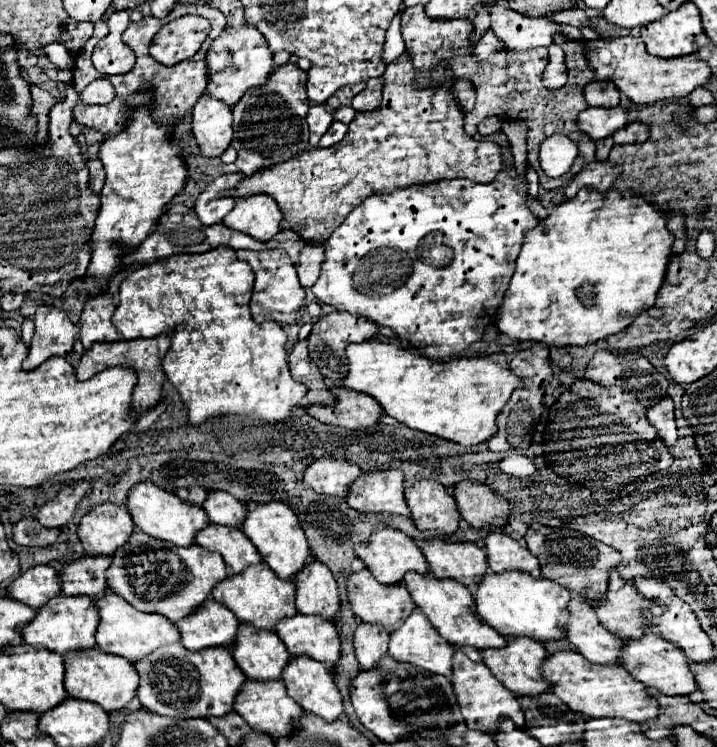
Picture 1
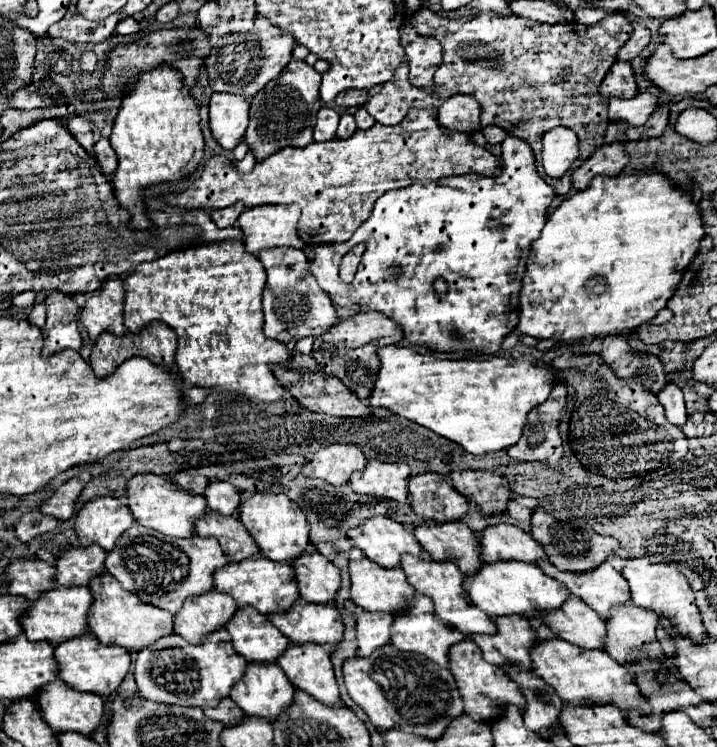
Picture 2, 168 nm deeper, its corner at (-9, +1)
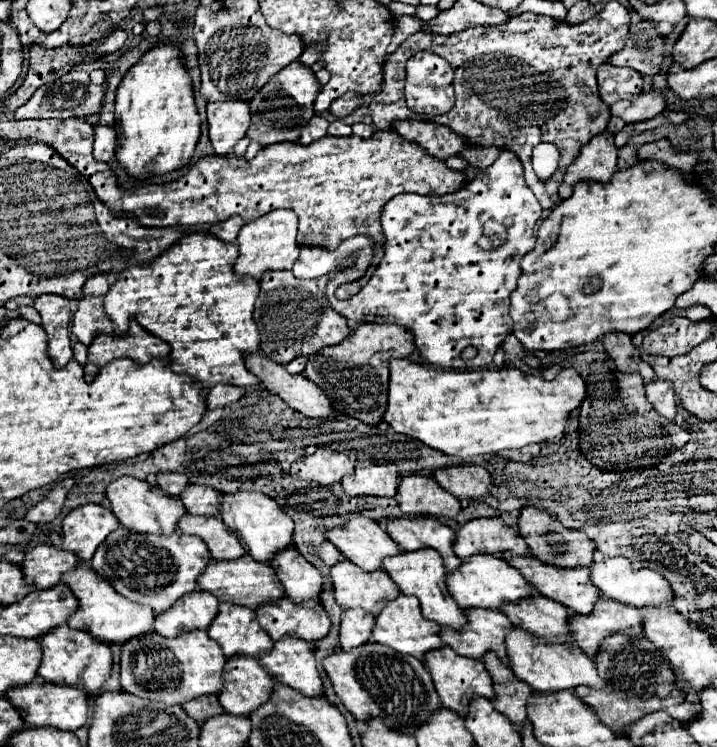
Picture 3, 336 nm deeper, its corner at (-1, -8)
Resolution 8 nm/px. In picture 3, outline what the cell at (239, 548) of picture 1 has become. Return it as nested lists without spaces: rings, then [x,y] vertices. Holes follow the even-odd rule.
[[[184,515],[178,521],[178,527],[182,533],[188,535],[198,535],[204,539],[204,543],[210,549],[212,559],[216,561],[228,561],[228,559],[238,559],[246,551],[240,545],[238,537],[234,531],[230,531],[222,519],[218,517],[196,517],[196,515]]]

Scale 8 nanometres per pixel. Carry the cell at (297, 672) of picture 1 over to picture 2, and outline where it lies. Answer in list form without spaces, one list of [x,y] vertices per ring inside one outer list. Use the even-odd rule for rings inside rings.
[[[306,642],[304,646],[290,644],[278,666],[284,670],[284,674],[288,674],[288,680],[296,688],[314,696],[318,702],[328,706],[336,706],[340,702],[330,654],[322,646],[312,642]]]

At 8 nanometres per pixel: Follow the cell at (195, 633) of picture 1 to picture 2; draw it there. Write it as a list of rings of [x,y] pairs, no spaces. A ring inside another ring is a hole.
[[[216,590],[188,598],[182,610],[174,616],[174,632],[192,644],[200,644],[212,632],[224,628],[236,610],[236,602],[232,602],[228,594],[220,594]]]

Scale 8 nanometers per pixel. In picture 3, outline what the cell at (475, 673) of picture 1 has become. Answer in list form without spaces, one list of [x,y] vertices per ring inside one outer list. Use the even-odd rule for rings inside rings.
[[[448,645],[440,647],[440,651],[430,651],[428,657],[424,657],[424,665],[428,667],[428,673],[432,675],[436,693],[440,695],[440,703],[450,709],[456,711],[458,715],[466,715],[468,713],[468,697],[472,695],[482,695],[490,701],[494,701],[494,689],[492,689],[492,677],[488,675],[484,663],[480,659],[472,659],[472,657],[462,657],[456,655]]]

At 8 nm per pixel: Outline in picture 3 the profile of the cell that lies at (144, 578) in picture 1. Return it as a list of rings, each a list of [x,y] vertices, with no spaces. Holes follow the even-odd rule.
[[[118,527],[96,549],[92,567],[126,599],[150,605],[156,613],[164,613],[174,601],[196,589],[196,579],[208,561],[210,551],[196,535],[184,535],[182,531],[174,531],[172,535],[142,535]]]

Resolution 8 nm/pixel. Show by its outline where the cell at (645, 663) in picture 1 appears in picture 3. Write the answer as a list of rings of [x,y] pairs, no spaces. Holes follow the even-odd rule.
[[[602,595],[588,615],[572,613],[572,641],[590,657],[600,651],[602,639],[614,633],[624,633],[630,637],[642,633],[640,623],[626,623],[626,605],[622,603]]]

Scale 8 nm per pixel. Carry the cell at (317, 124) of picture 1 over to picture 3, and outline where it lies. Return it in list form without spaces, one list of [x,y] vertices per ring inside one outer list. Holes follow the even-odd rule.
[[[314,115],[314,117],[310,119],[310,123],[306,123],[306,127],[304,127],[298,143],[308,145],[308,143],[312,143],[312,141],[316,141],[316,139],[326,137],[326,129],[328,129],[328,121],[326,121],[322,115]]]

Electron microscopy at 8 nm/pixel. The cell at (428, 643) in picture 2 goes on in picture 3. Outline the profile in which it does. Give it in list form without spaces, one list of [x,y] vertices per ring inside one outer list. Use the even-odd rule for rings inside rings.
[[[398,595],[396,599],[392,599],[392,603],[386,603],[384,611],[380,611],[380,615],[376,617],[372,639],[396,649],[398,653],[408,653],[416,659],[424,659],[428,651],[442,647],[442,639],[438,635],[438,629],[434,629],[438,625],[432,621],[418,617],[420,629],[412,627],[412,619],[406,619],[406,615],[410,615],[406,607],[410,605],[420,607],[418,599],[410,595]]]

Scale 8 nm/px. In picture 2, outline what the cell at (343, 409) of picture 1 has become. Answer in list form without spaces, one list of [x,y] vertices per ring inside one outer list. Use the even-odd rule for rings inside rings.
[[[276,368],[274,370],[276,378],[280,380],[282,386],[286,386],[286,390],[308,410],[318,412],[318,414],[330,414],[330,416],[358,416],[358,418],[368,418],[372,416],[372,408],[356,398],[356,394],[352,394],[338,378],[328,376],[324,372],[300,372],[294,368]]]

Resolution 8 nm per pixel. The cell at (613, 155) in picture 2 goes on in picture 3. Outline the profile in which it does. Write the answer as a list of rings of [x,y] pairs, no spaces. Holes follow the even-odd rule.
[[[602,131],[582,147],[580,155],[566,169],[564,181],[558,189],[560,199],[568,199],[572,195],[572,187],[580,181],[608,183],[616,173],[616,163],[618,149],[614,145],[614,135],[610,131]]]

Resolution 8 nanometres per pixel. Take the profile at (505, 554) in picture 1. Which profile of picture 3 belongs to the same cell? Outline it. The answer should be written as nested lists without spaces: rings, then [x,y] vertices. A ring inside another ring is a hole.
[[[478,517],[464,523],[456,531],[454,553],[460,559],[468,559],[478,553],[502,557],[504,553],[528,555],[526,541],[498,517]]]

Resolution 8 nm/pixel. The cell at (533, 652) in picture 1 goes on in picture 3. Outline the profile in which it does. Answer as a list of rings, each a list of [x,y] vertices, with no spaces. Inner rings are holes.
[[[466,611],[468,625],[462,629],[442,627],[440,637],[458,655],[482,659],[484,653],[494,651],[506,659],[504,637],[512,629],[510,619],[502,611]]]

